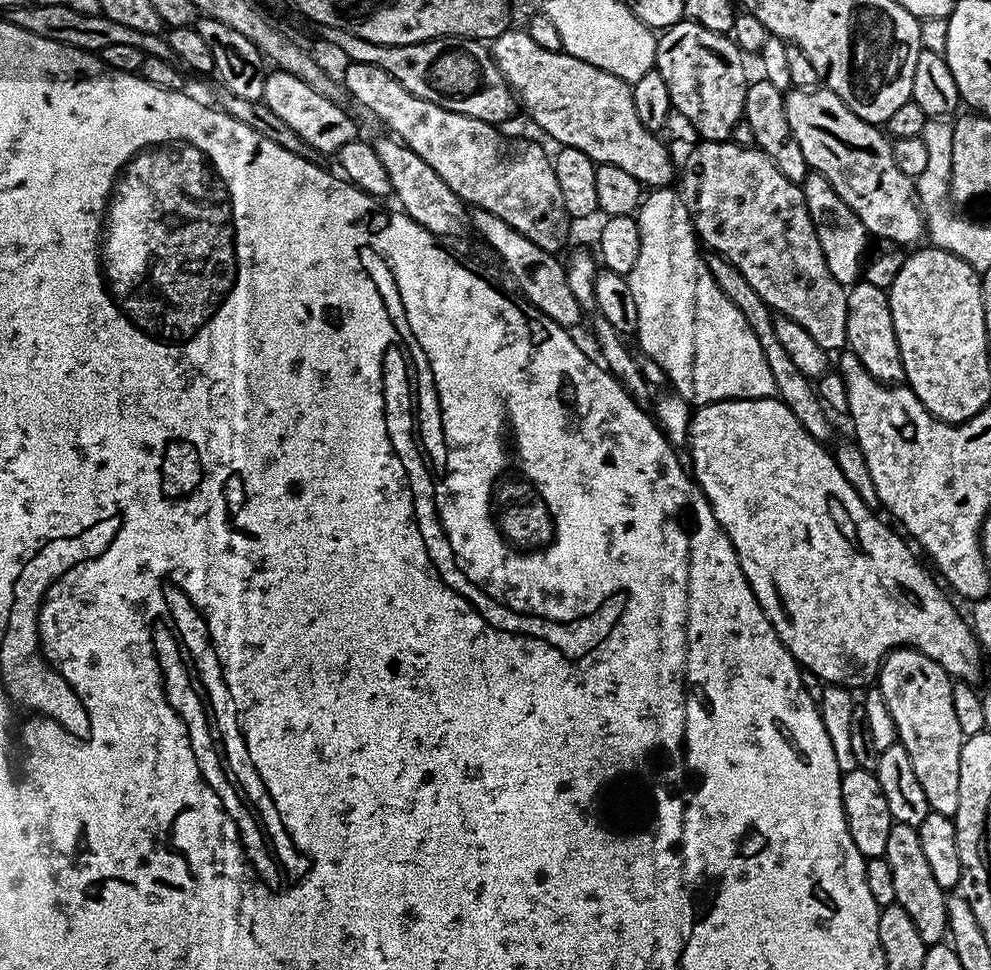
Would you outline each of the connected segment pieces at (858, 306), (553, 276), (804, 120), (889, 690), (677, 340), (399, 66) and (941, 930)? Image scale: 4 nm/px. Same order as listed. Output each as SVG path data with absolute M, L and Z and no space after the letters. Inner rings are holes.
M857 282L847 289L848 331L847 347L860 360L875 380L883 384L899 385L904 380L904 367L900 357L898 338L894 334L894 318L890 310L888 293L867 282Z
M481 208L471 209L470 224L473 229L480 231L481 238L500 255L501 262L508 267L509 274L516 279L516 284L520 287L517 288L519 295L554 322L569 330L575 329L575 324L582 319L582 311L575 301L573 291L567 286L567 275L561 257L542 250L542 246L534 246L534 242L526 238L526 234L518 234L514 226L506 226L502 218Z
M827 86L792 88L785 95L784 105L790 130L794 130L794 138L798 138L802 158L806 158L809 169L822 173L826 182L834 186L842 202L846 202L846 206L850 206L850 210L858 214L858 218L873 237L901 246L916 246L925 239L924 212L920 208L913 177L898 170L889 137L877 125L858 118L858 114L854 114L854 110L850 110L846 102L842 102L842 98L838 98L838 94L831 92Z
M896 648L880 663L878 687L894 718L898 742L910 754L929 809L950 817L958 810L960 755L966 739L954 714L953 683L945 668L916 648Z
M672 186L653 188L641 199L635 217L638 222L638 230L642 234L642 250L638 254L638 262L634 262L634 270L628 273L627 278L630 282L630 290L634 293L634 302L638 305L638 326L634 336L635 339L640 339L639 351L645 352L647 356L654 358L654 362L658 362L658 366L662 366L662 370L668 376L671 391L677 392L689 406L713 404L719 400L766 400L775 397L774 374L770 374L766 354L762 354L762 345L758 343L758 334L754 334L754 330L750 330L750 322L746 322L746 318L742 318L738 306L734 306L734 302L730 302L730 298L726 298L726 294L722 294L722 290L718 290L718 282L714 282L714 278L710 274L707 259L702 258L702 248L698 243L696 230L692 227L692 220L688 217L683 196Z
M324 28L322 34L326 43L333 44L345 56L345 61L382 66L382 70L386 70L390 78L398 78L410 94L418 94L418 98L426 98L446 110L500 126L518 108L511 86L505 82L491 51L481 41L463 36L439 36L423 40L421 44L375 44L341 28Z
M893 823L883 859L887 860L894 878L896 903L906 910L906 914L910 914L922 942L929 946L941 943L948 936L948 896L945 888L938 886L938 881L926 863L919 828Z

